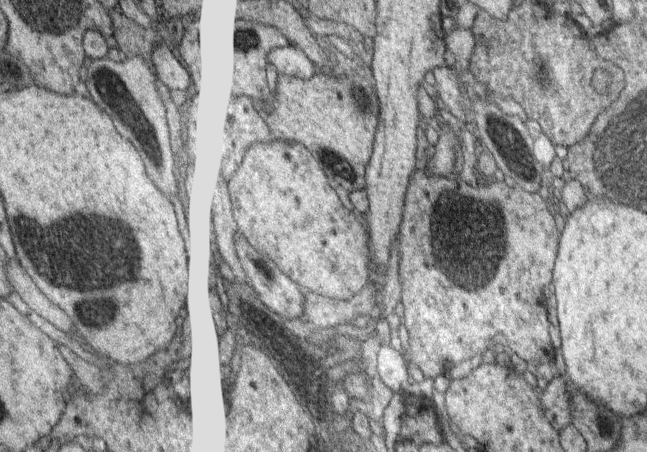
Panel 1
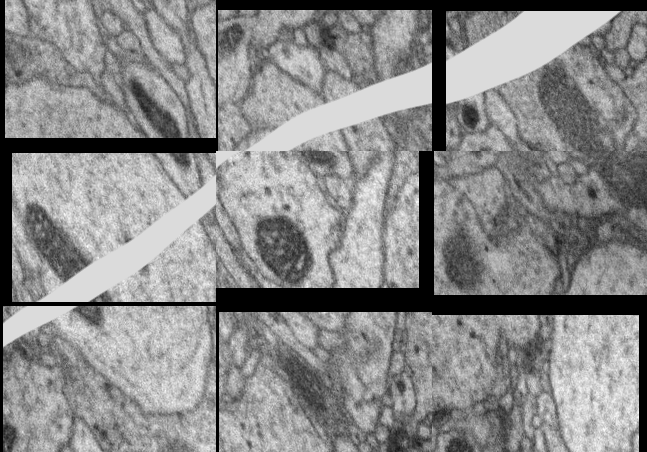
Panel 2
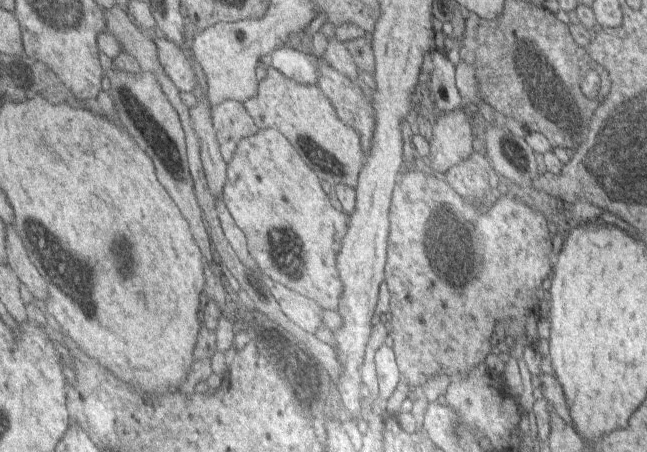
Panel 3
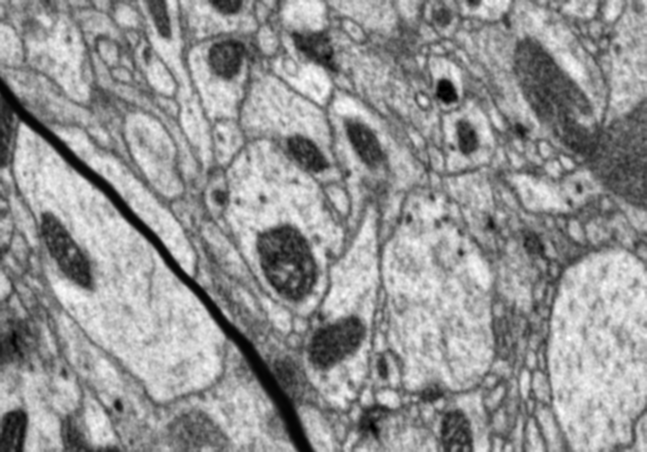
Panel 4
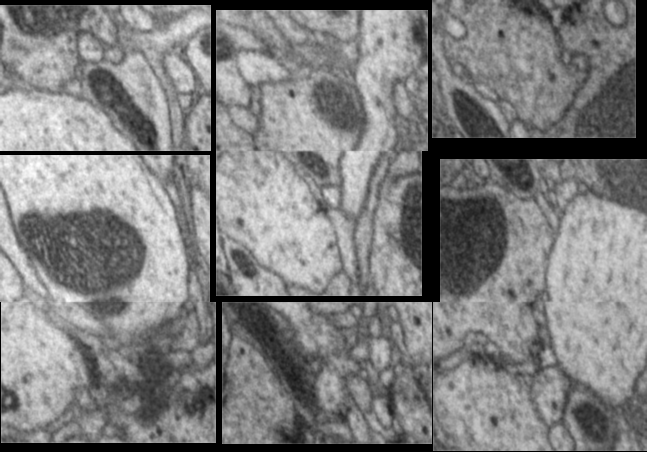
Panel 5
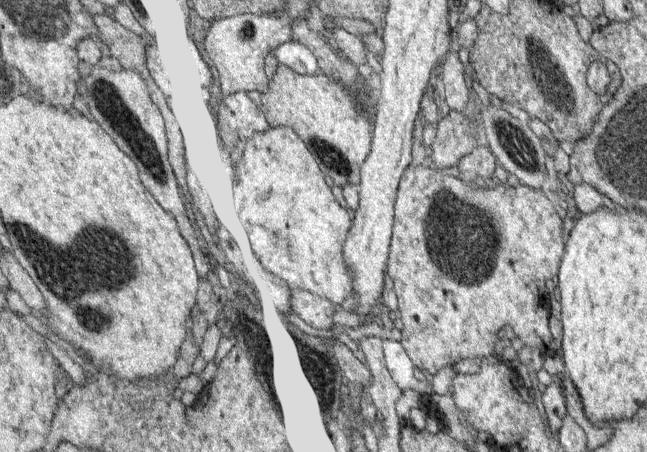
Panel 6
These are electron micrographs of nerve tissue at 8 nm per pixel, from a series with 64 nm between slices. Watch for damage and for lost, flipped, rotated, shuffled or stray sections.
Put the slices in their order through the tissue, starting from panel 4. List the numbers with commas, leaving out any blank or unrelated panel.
4, 2, 3, 6, 1, 5

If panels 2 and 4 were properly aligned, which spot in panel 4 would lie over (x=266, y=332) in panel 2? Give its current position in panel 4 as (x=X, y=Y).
(x=245, y=322)

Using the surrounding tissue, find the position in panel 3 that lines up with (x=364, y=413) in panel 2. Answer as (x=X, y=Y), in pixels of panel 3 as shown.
(x=351, y=387)

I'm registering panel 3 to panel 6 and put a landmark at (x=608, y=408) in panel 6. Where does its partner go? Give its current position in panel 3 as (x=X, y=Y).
(x=599, y=412)

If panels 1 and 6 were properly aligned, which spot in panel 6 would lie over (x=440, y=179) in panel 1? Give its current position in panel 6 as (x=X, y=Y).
(x=432, y=175)

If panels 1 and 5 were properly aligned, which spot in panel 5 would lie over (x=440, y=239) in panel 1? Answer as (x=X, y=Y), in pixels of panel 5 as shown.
(x=412, y=232)

